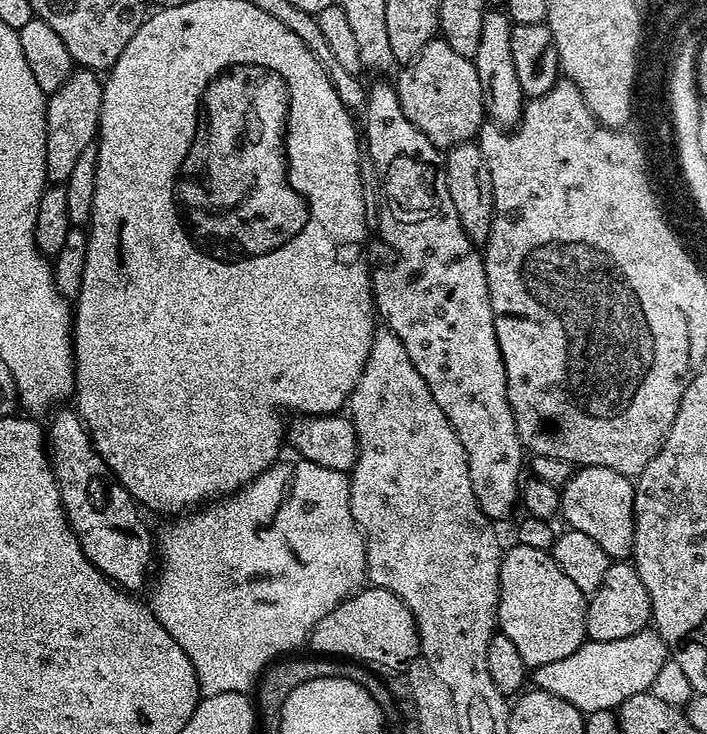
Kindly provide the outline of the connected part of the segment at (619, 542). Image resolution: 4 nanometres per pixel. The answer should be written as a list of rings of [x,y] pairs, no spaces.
[[[606,466],[577,467],[568,481],[560,488],[559,515],[564,516],[565,525],[574,530],[582,530],[606,550],[613,561],[620,562],[631,557],[634,552],[634,494],[635,483],[629,477],[618,474],[618,470],[606,470]]]

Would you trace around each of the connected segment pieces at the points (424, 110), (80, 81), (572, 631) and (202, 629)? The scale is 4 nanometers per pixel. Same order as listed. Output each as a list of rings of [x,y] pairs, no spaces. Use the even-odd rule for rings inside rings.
[[[444,39],[431,40],[416,59],[407,61],[399,72],[394,87],[402,114],[430,138],[435,148],[447,150],[469,143],[486,123],[482,82],[478,82],[475,63],[462,58]]]
[[[77,67],[61,88],[47,97],[46,174],[53,185],[63,185],[74,171],[82,150],[93,147],[100,130],[103,79],[93,69]]]
[[[517,543],[515,547],[509,552],[507,549],[500,558],[500,601],[496,611],[499,631],[510,638],[510,642],[514,642],[518,654],[522,654],[522,662],[526,662],[529,669],[546,662],[558,662],[558,658],[570,658],[570,654],[574,654],[574,650],[584,644],[588,635],[586,593],[578,590],[578,586],[574,586],[574,582],[570,582],[570,578],[562,574],[551,551],[522,543]]]
[[[303,458],[293,459],[293,464],[277,462],[267,468],[262,474],[253,478],[252,483],[244,485],[239,492],[209,502],[191,514],[181,515],[173,524],[165,526],[158,532],[158,564],[164,569],[155,577],[156,589],[152,592],[150,607],[152,613],[162,622],[166,634],[182,646],[186,658],[196,671],[201,697],[214,694],[230,694],[231,692],[251,693],[255,689],[263,671],[269,664],[287,657],[295,648],[300,648],[309,643],[314,626],[334,610],[353,592],[365,583],[368,567],[366,566],[366,550],[364,549],[364,535],[354,522],[354,514],[350,514],[350,490],[348,489],[349,477],[342,472],[335,472],[326,466],[318,466],[314,462]]]

